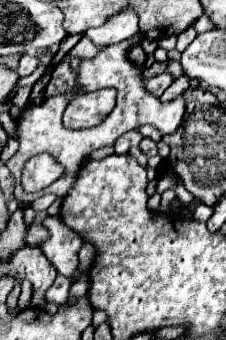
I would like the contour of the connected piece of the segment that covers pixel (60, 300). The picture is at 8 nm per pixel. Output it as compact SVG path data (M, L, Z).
M57 275L55 283L49 287L45 299L47 299L47 301L53 301L53 303L57 303L57 305L63 305L63 303L67 303L69 287L71 287L71 279L69 279L69 277L63 277L63 275Z

